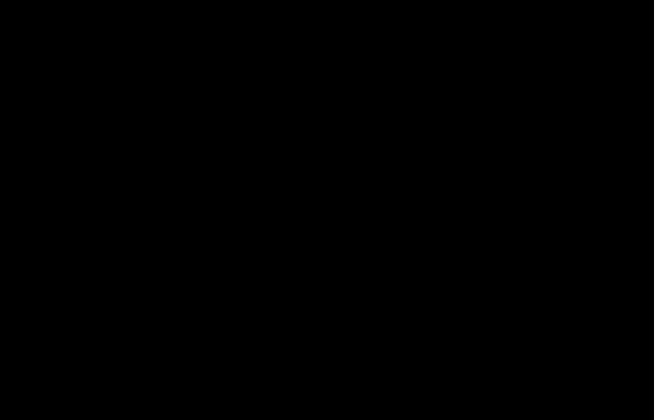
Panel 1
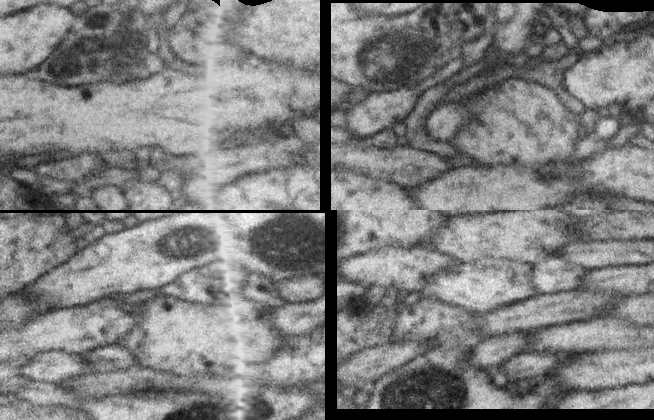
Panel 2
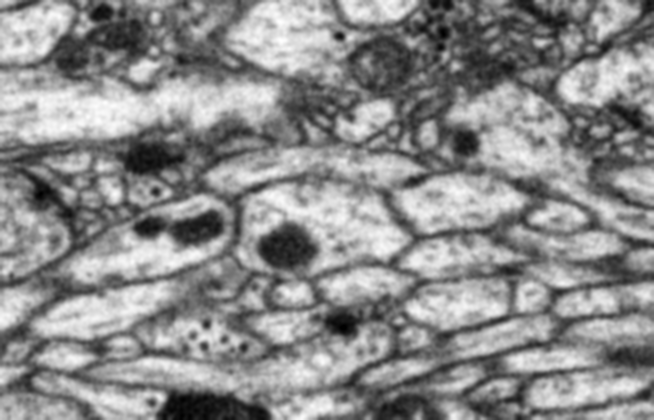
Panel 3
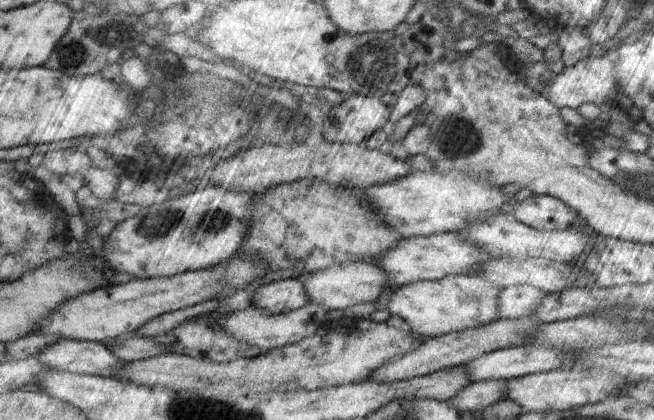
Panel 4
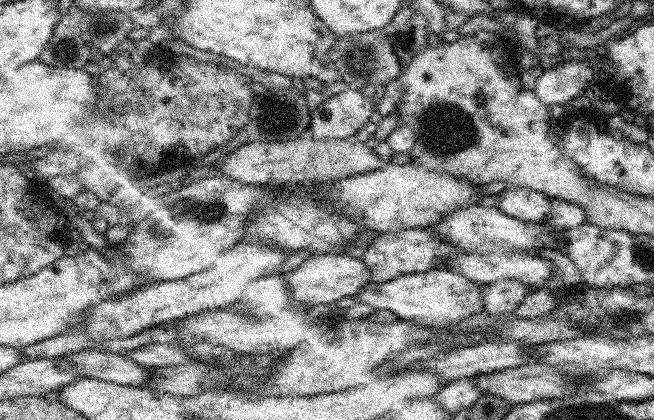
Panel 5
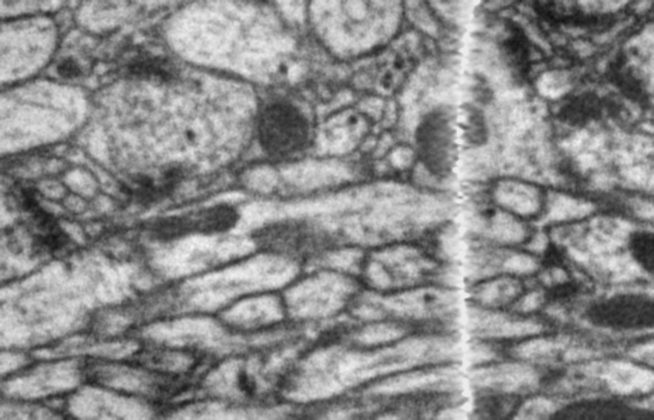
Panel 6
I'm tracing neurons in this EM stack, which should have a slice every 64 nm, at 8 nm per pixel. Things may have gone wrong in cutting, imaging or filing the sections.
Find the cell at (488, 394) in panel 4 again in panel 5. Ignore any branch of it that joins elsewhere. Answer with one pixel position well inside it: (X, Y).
(462, 394)

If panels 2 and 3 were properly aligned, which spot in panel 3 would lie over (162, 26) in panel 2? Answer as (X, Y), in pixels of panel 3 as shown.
(170, 18)

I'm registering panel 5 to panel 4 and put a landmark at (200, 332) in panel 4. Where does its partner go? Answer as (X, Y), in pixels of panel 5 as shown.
(206, 338)

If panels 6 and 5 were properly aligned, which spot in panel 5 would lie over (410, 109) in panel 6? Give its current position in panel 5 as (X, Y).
(404, 93)

